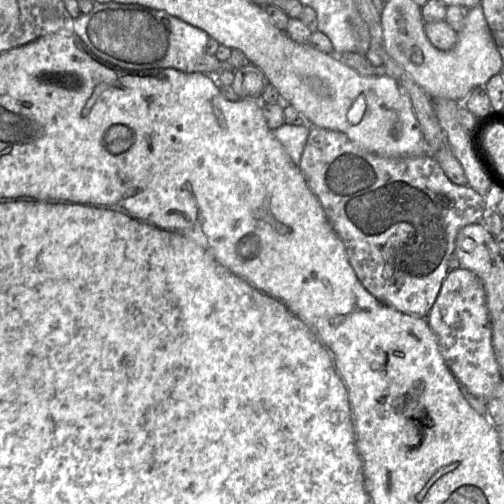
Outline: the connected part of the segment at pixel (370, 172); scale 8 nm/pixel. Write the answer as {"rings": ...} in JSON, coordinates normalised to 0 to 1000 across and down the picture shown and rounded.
{"rings":[[[615,250],[613,268],[597,310],[593,335],[599,341],[613,373],[627,389],[649,437],[669,462],[687,500],[688,514],[702,534],[714,562],[764,605],[808,625],[845,631],[863,601],[879,558],[891,542],[891,512],[903,496],[905,472],[911,458],[927,446],[954,442],[972,415],[974,399],[964,397],[933,369],[901,365],[883,345],[859,308],[841,306],[804,313],[776,313],[730,302],[698,282],[679,262]]]}

